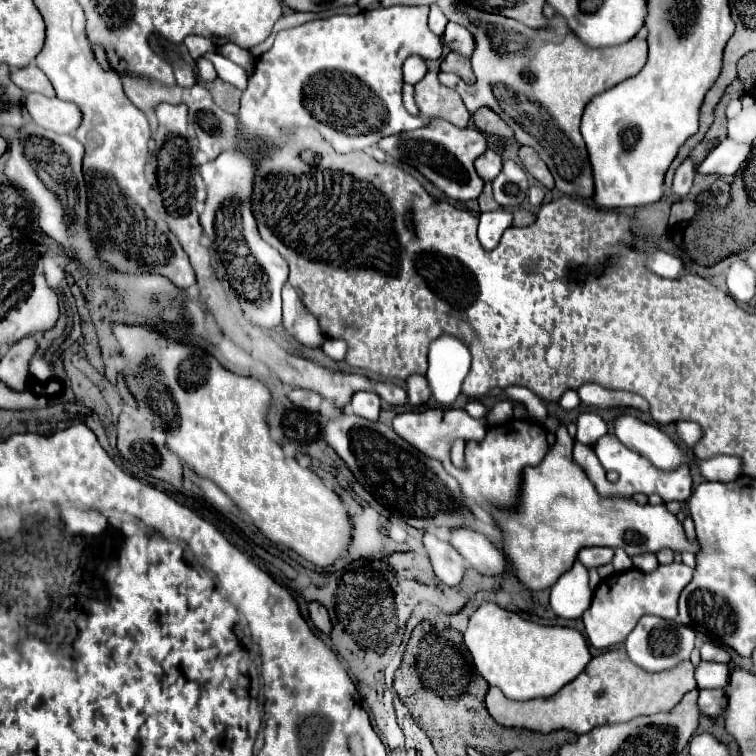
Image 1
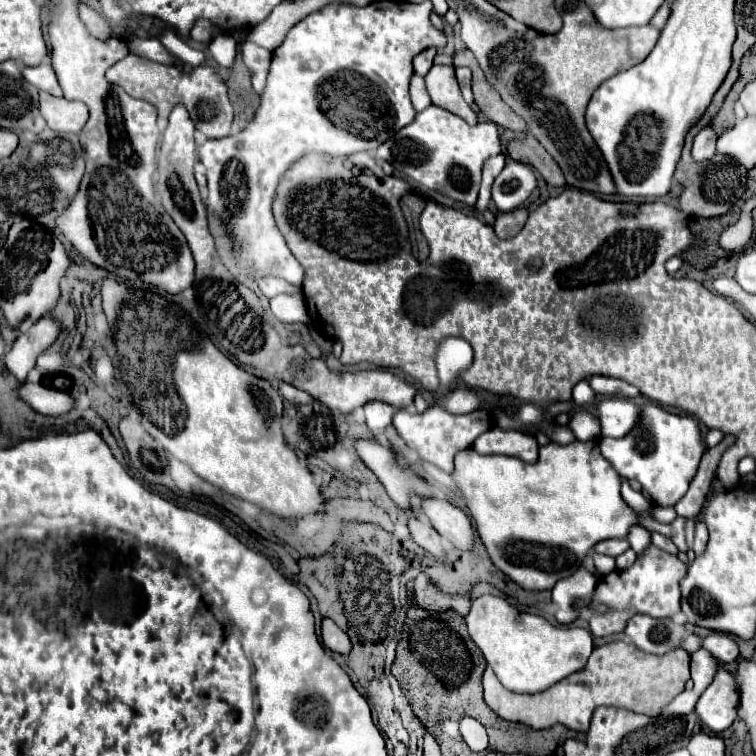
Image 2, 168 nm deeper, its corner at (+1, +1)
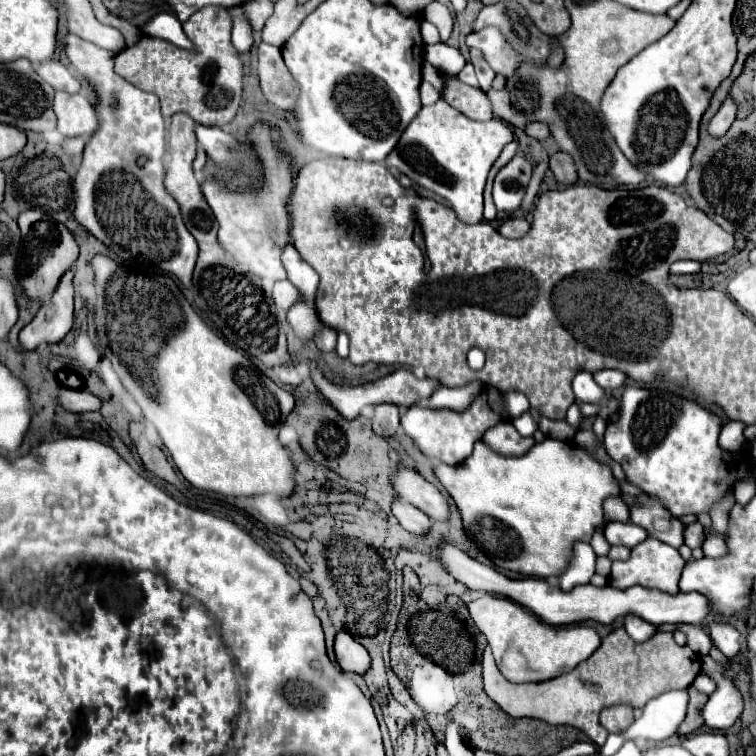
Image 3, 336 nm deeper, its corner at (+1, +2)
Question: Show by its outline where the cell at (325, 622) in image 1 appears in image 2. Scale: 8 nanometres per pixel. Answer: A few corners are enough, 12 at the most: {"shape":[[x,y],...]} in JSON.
{"shape":[[331,618],[321,622],[323,644],[345,656],[351,642]]}

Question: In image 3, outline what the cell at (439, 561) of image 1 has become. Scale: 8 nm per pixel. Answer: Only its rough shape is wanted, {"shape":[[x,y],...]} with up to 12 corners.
{"shape":[[393,501],[393,515],[407,531],[427,533],[429,519],[417,507]]}

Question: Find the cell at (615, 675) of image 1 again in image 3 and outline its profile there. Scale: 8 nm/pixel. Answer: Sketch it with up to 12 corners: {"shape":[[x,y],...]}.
{"shape":[[623,627],[571,673],[507,681],[483,653],[487,695],[511,717],[571,725],[595,745],[611,705],[687,689],[701,657]]}

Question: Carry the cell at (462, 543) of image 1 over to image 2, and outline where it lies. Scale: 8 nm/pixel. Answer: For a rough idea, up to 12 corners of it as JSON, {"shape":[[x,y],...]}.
{"shape":[[423,500],[433,528],[459,550],[473,550],[471,518],[449,502]]}

